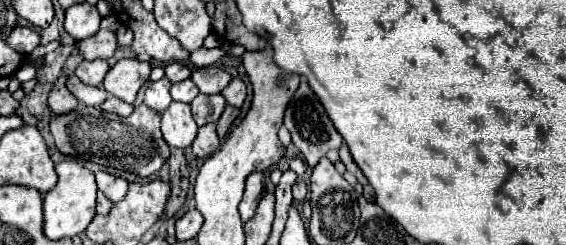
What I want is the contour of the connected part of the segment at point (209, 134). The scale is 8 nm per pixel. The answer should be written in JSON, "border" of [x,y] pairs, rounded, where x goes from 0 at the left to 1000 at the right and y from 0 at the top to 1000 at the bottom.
{"border":[[[382,510],[353,518],[353,535],[339,584],[339,624],[346,641],[360,649],[360,641],[371,641],[385,600],[389,600],[389,567],[382,551]]]}

